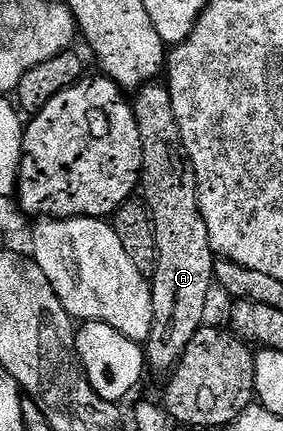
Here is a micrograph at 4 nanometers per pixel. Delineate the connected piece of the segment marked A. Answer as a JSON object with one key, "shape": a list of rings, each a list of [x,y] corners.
{"shape":[[[157,81],[147,83],[135,94],[132,111],[138,121],[138,133],[142,137],[142,161],[144,169],[140,172],[143,202],[146,204],[152,221],[156,224],[156,272],[150,277],[152,300],[154,301],[154,321],[150,329],[150,337],[146,344],[146,367],[149,372],[167,376],[178,365],[182,353],[186,353],[186,345],[194,341],[194,333],[205,326],[204,314],[208,311],[208,294],[214,291],[217,256],[210,245],[210,233],[206,229],[206,221],[200,212],[196,174],[192,168],[190,157],[182,145],[180,126],[174,117],[174,101],[170,97],[167,86]]]}

